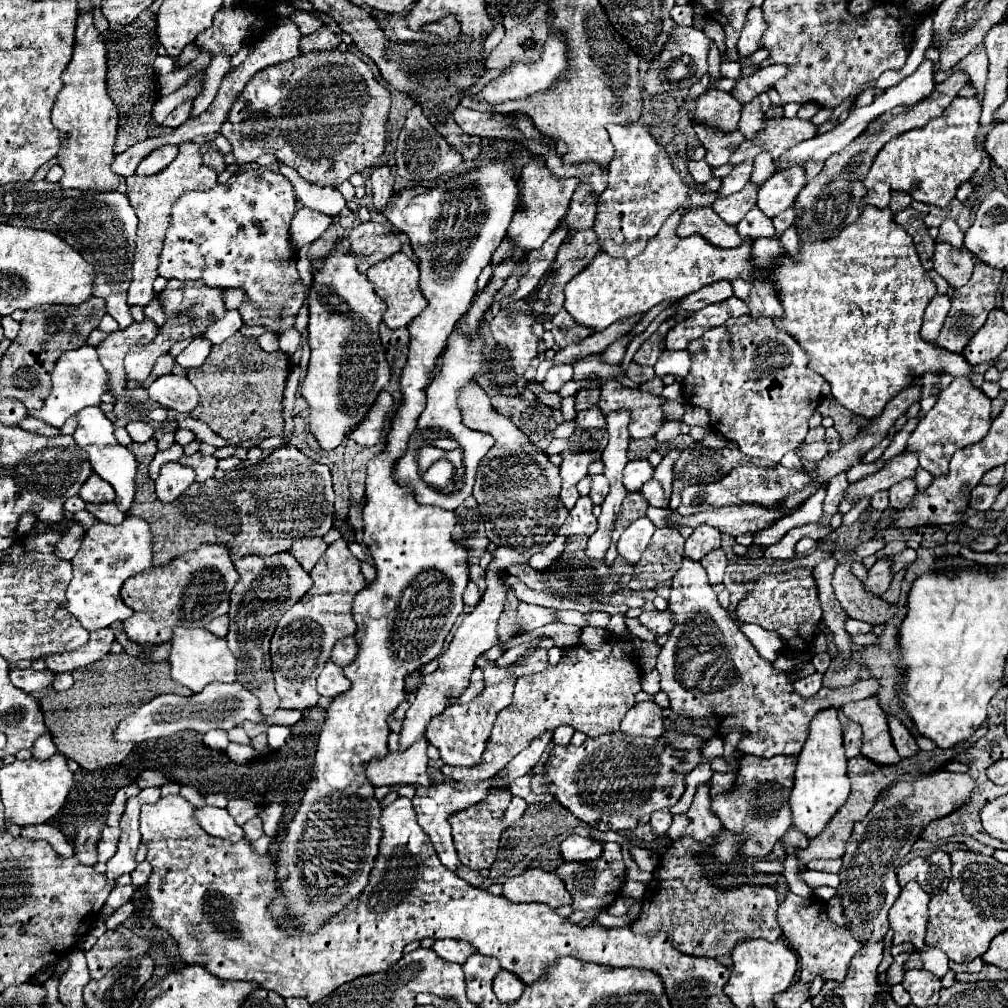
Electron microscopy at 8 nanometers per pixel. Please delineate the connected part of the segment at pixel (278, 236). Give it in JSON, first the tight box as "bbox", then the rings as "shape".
{"bbox":[158,169,306,333],"shape":[[[254,169],[254,171],[244,171],[240,175],[232,175],[226,183],[218,183],[214,189],[210,191],[188,191],[184,193],[172,207],[172,223],[168,227],[168,233],[166,233],[166,239],[164,239],[164,249],[160,253],[160,267],[158,267],[158,275],[164,277],[164,279],[180,279],[180,281],[204,281],[208,287],[238,287],[246,293],[248,301],[244,301],[238,311],[242,315],[242,321],[246,325],[262,325],[266,327],[268,331],[272,333],[282,333],[286,329],[292,329],[294,327],[294,319],[300,311],[300,307],[304,305],[306,301],[306,285],[302,283],[300,275],[298,275],[298,269],[296,269],[296,261],[298,261],[298,255],[296,255],[296,249],[292,247],[292,241],[290,241],[290,221],[296,213],[296,195],[294,195],[294,189],[290,185],[290,181],[280,175],[280,173],[274,173],[270,169]]]}

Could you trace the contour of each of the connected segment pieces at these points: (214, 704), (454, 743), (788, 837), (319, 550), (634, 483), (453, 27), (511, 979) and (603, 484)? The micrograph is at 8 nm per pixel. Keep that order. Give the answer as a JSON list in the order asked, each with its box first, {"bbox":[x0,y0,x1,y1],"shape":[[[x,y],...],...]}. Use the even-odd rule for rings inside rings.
[{"bbox":[114,681,302,743],"shape":[[[234,681],[232,685],[214,683],[204,687],[200,693],[182,697],[182,695],[158,695],[150,703],[142,705],[136,713],[126,717],[114,729],[114,739],[120,743],[142,743],[148,739],[168,737],[176,731],[194,729],[198,733],[208,733],[210,729],[232,729],[242,725],[244,721],[266,721],[266,723],[280,723],[280,725],[294,725],[302,719],[302,711],[286,711],[278,709],[272,717],[258,715],[258,697],[244,689],[242,683]]]},{"bbox":[426,649,548,767],"shape":[[[538,649],[532,655],[524,657],[520,663],[512,663],[508,667],[496,667],[494,661],[490,661],[488,657],[480,655],[476,659],[476,667],[482,669],[484,673],[484,691],[478,697],[478,701],[472,703],[456,703],[450,705],[444,713],[436,715],[430,719],[428,727],[426,727],[426,739],[440,751],[440,759],[446,765],[462,765],[462,767],[474,767],[480,763],[488,735],[492,731],[492,725],[496,721],[498,711],[502,711],[504,707],[510,705],[512,699],[512,691],[514,691],[514,683],[518,677],[522,675],[532,675],[538,671],[544,671],[544,667],[548,665],[548,651],[546,649]]]},{"bbox":[782,827,808,857],"shape":[[[790,827],[790,831],[782,837],[782,847],[784,847],[786,855],[794,855],[796,857],[796,849],[804,849],[806,845],[808,845],[806,835],[796,831],[794,827]]]},{"bbox":[288,537,328,571],"shape":[[[302,537],[292,543],[288,553],[292,553],[296,557],[296,561],[302,565],[304,571],[312,571],[316,561],[324,555],[326,547],[328,545],[320,537]]]},{"bbox":[622,459,654,491],"shape":[[[646,459],[630,461],[624,467],[624,477],[622,477],[626,491],[638,491],[642,487],[642,483],[646,483],[652,477],[652,473],[654,473],[654,469],[650,467],[650,463]]]},{"bbox":[422,15,460,41],"shape":[[[448,15],[444,19],[438,19],[434,23],[428,23],[422,27],[422,31],[428,31],[428,33],[436,33],[440,35],[444,41],[452,41],[460,35],[460,23],[454,15]]]},{"bbox":[494,969,524,1003],"shape":[[[500,969],[496,973],[496,977],[494,977],[494,993],[496,993],[498,1001],[514,1003],[520,997],[522,989],[524,989],[524,983],[516,975],[512,975],[512,973],[504,971],[504,969]]]},{"bbox":[590,475,610,505],"shape":[[[596,475],[592,477],[592,491],[590,491],[590,497],[592,497],[592,503],[594,505],[602,505],[602,501],[606,499],[608,495],[608,489],[610,489],[610,483],[604,475]]]}]

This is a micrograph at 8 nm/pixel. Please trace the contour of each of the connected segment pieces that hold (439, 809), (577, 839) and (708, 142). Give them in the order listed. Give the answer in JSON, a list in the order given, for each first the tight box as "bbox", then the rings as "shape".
[{"bbox":[412,779,496,873],"shape":[[[486,779],[484,783],[472,783],[472,785],[466,785],[466,783],[456,783],[456,785],[442,783],[442,785],[432,785],[432,787],[416,787],[416,795],[414,795],[412,803],[414,803],[414,809],[418,813],[418,823],[426,831],[426,835],[430,837],[430,841],[432,841],[432,845],[434,845],[440,861],[442,861],[442,865],[448,867],[454,873],[462,863],[460,863],[460,859],[456,855],[456,849],[454,849],[454,843],[452,843],[448,815],[452,815],[454,811],[462,811],[466,807],[472,807],[472,805],[480,803],[482,799],[486,799],[486,795],[494,787],[496,787],[494,779]]]},{"bbox":[560,835,602,863],"shape":[[[570,835],[560,845],[560,855],[566,863],[594,861],[600,857],[600,853],[602,853],[602,845],[588,837],[582,837],[582,835]]]},{"bbox":[694,123,744,167],"shape":[[[694,123],[694,131],[706,149],[706,163],[710,167],[720,167],[728,163],[732,151],[744,141],[744,135],[738,129],[728,135],[720,135],[718,131],[708,131],[704,123]]]}]

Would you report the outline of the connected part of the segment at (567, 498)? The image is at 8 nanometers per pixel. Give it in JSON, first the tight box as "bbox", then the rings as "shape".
{"bbox":[560,487,580,511],"shape":[[[578,487],[562,489],[562,493],[560,493],[560,499],[562,499],[562,503],[566,505],[566,509],[568,509],[568,511],[574,507],[574,503],[578,501],[578,497],[580,497],[580,491],[578,491]]]}

